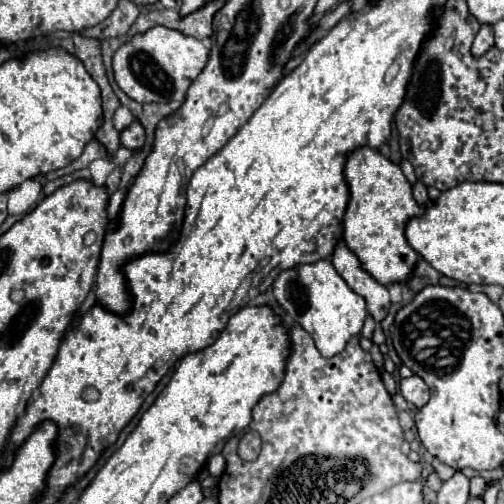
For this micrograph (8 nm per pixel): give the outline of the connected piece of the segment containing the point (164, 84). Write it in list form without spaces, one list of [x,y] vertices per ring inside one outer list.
[[[156,25],[144,33],[136,33],[130,41],[118,47],[112,57],[112,69],[118,87],[138,103],[182,103],[188,85],[204,69],[206,61],[208,49],[202,45],[202,41],[176,29]]]

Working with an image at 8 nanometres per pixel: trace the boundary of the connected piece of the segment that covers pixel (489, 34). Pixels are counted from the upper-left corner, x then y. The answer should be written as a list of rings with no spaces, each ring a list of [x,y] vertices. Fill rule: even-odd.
[[[482,25],[474,43],[472,43],[472,55],[482,57],[492,45],[494,45],[494,31],[490,25]]]

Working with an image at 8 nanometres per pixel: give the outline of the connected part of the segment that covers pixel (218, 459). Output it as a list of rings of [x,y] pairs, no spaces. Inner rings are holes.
[[[212,455],[212,457],[208,459],[208,471],[210,471],[210,475],[214,475],[214,477],[220,477],[225,467],[226,461],[222,455]]]

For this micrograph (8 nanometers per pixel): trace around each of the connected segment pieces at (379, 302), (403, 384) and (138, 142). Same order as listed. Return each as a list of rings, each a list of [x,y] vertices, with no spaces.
[[[338,241],[336,251],[332,255],[332,265],[340,273],[340,277],[348,283],[352,291],[356,291],[366,301],[366,309],[376,323],[380,323],[390,309],[390,295],[384,285],[380,285],[374,277],[370,277],[362,267],[356,255],[346,247],[344,241]]]
[[[412,375],[412,377],[406,377],[400,381],[400,395],[416,407],[424,407],[430,399],[428,385],[418,375]]]
[[[134,119],[122,133],[120,133],[120,143],[128,149],[140,149],[144,145],[144,127],[140,125],[138,119]]]

